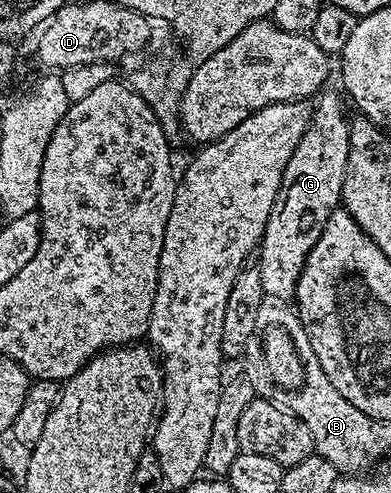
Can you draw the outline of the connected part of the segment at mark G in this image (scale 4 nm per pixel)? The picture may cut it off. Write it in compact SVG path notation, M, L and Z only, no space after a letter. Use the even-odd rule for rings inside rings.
M321 91L315 97L312 124L306 134L302 134L298 146L294 146L290 162L286 162L282 186L278 198L274 198L264 237L260 240L258 267L262 290L265 297L276 302L288 302L295 297L298 278L310 250L314 250L330 214L342 204L346 158L350 154L350 116L344 113L345 97L339 91L328 91Z

